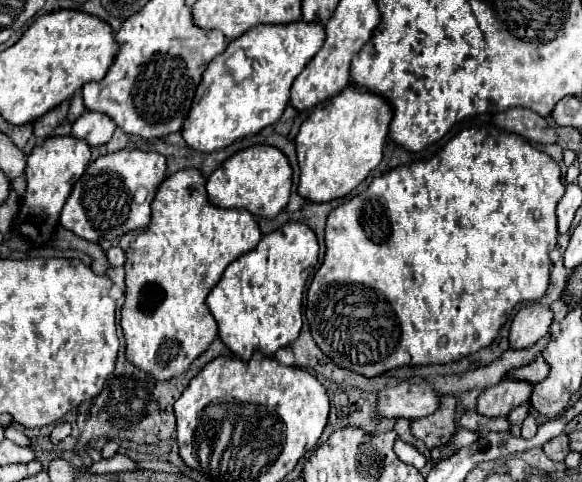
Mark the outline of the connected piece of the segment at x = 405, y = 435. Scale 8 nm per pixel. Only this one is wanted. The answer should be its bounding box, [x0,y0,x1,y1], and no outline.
[394,419,430,459]

